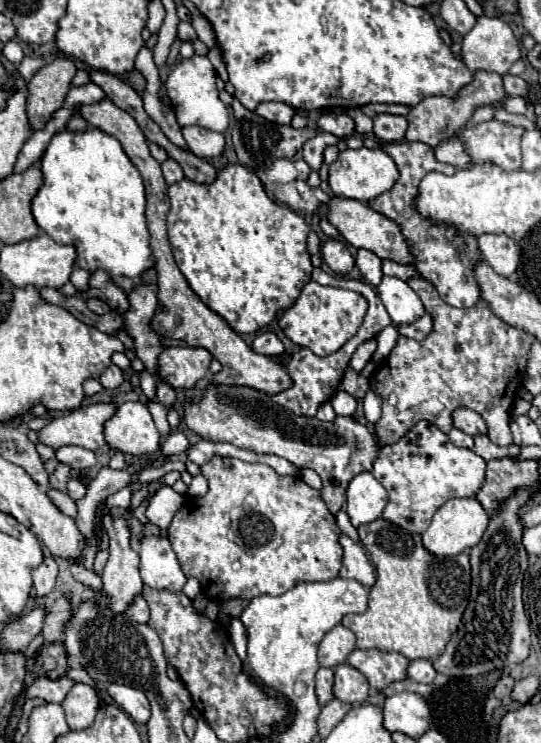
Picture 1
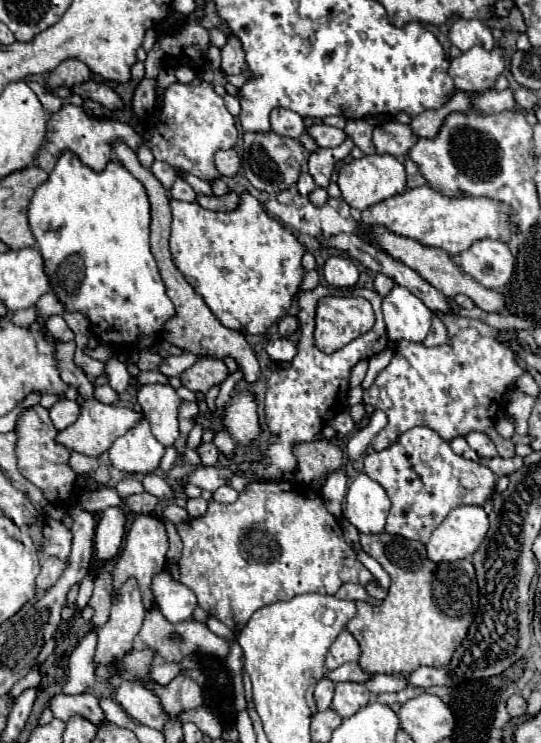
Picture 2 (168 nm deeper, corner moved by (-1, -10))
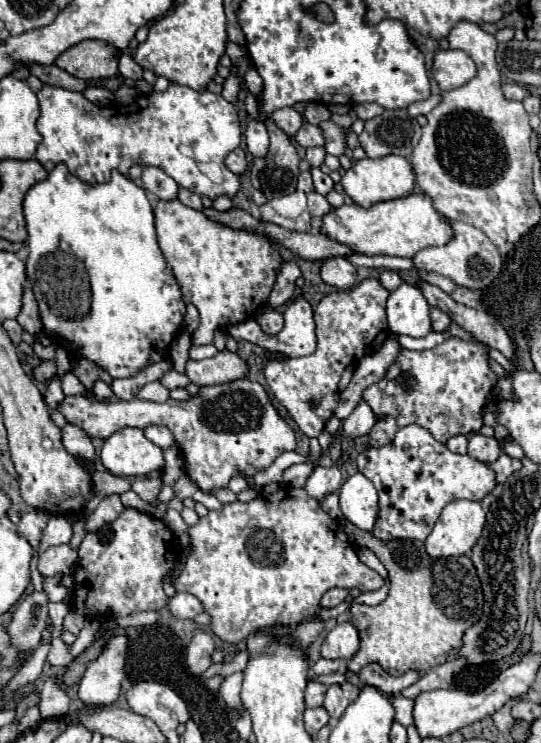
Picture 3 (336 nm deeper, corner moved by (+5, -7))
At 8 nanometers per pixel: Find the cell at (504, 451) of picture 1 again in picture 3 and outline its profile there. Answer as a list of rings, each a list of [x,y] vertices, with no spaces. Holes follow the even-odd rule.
[[[500,454],[500,458],[496,462],[492,462],[492,464],[488,464],[488,466],[496,472],[496,480],[498,482],[508,480],[508,476],[514,472],[512,470],[512,458],[508,454]]]

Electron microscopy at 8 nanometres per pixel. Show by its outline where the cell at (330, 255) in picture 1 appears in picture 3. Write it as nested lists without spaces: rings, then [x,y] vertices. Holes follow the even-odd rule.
[[[330,258],[326,262],[322,262],[322,280],[334,288],[340,290],[348,290],[356,284],[356,266],[350,264],[346,258]]]

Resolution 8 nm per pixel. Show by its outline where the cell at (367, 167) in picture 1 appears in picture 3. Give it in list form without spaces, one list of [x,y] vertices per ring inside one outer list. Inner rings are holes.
[[[382,156],[382,158],[364,158],[352,164],[352,168],[342,176],[342,186],[346,194],[364,208],[370,208],[372,204],[386,202],[386,200],[396,200],[412,194],[414,190],[414,180],[416,174],[412,170],[412,164],[404,156]]]

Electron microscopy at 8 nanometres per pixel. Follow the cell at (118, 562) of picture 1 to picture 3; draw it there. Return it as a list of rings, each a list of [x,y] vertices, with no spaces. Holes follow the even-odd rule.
[[[112,636],[106,642],[104,652],[90,662],[78,690],[78,698],[92,708],[110,706],[120,696],[120,684],[124,680],[124,656],[126,636]]]

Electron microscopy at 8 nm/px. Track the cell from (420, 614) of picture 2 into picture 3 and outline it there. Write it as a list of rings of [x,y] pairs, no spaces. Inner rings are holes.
[[[344,520],[344,532],[356,546],[370,548],[388,570],[390,592],[378,606],[352,604],[352,622],[360,632],[360,650],[348,662],[352,672],[378,662],[388,674],[400,676],[408,670],[426,672],[448,660],[456,660],[462,648],[462,636],[472,628],[484,606],[482,586],[476,568],[468,556],[430,558],[420,540],[382,542],[370,532]]]

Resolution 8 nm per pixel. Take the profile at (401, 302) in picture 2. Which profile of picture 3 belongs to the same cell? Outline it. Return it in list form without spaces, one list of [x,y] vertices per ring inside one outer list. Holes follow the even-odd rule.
[[[402,284],[398,290],[390,292],[388,298],[388,326],[396,334],[406,334],[412,338],[422,338],[432,330],[430,306],[420,288],[412,284]]]

